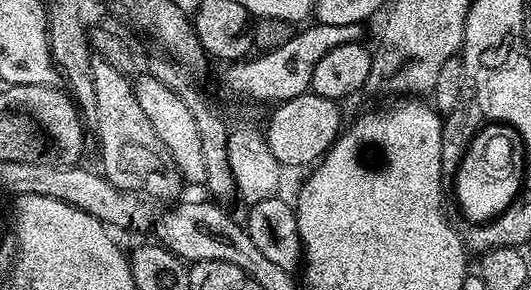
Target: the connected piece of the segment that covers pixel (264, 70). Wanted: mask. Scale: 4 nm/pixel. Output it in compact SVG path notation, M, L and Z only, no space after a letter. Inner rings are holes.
M315 24L305 25L293 33L282 48L265 50L249 57L247 60L229 62L223 67L220 82L232 94L245 94L256 102L279 104L294 96L302 96L312 89L312 69L326 52L334 52L342 44L361 41L360 26L354 24ZM305 29L305 30L304 30ZM257 57L257 58L256 58Z

